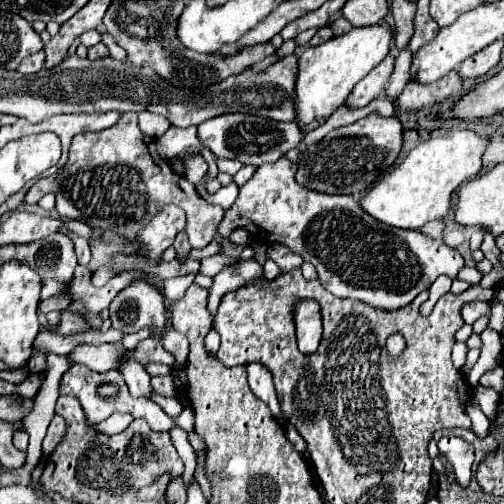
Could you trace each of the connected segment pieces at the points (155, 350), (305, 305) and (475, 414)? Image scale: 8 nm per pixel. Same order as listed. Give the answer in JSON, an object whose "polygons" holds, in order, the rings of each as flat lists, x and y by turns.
{"polygons":[[[151,337,139,343,139,347,131,351,131,357,135,357,141,365,147,365,147,363,173,365,173,357,159,345,159,341,151,341]],[[299,301,295,309,297,341,299,351,309,355,315,353,321,341,321,311,315,301]],[[471,401,471,403,467,405,467,415,469,415,469,419,471,419,473,433,475,433,477,437,487,437,487,433,489,433,489,419,483,417,483,411,479,409,479,405,477,405,475,401]]]}

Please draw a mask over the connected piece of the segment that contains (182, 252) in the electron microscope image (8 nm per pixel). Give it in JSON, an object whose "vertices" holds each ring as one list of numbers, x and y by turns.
{"vertices":[[179,231,179,233,177,233,173,247,175,247,175,251,177,251,177,259,179,259,179,261,185,261,185,255,191,251,191,245,187,243,185,231]]}

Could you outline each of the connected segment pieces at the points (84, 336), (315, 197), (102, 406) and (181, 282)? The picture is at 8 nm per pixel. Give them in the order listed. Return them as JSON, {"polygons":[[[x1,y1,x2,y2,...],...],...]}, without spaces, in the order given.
{"polygons":[[[109,329,105,333,101,333,101,331,79,331,79,333,73,333,73,335,67,335,67,337,55,335,51,331,45,331,45,333,39,333,33,341,31,357,39,350,39,345,43,347,43,351,47,349,47,351,57,353,57,355,67,355,67,353,71,353,79,345,117,343,121,339,123,339,123,333,119,333,117,329]],[[281,157,275,163,265,163,257,169,255,177,241,187,239,197,225,211,225,217,219,223,217,233,223,239,227,239,239,227,257,235,257,239,263,239,265,233,267,243,287,245,291,251,299,253,305,261,311,261,317,269,319,281,335,297,359,299,363,303,381,309,399,309,411,303,421,291,429,289,429,285,439,275,449,275,451,279,455,279,455,275,463,267,461,253,447,247,441,239,431,239,419,231,391,229,389,225,383,225,373,217,367,217,367,213,359,209,359,203,351,195,325,195,325,193,311,193,309,189,303,189,295,181,295,163,291,163,285,157]],[[73,365,65,375,63,375,63,381,61,381,61,395,73,395,81,401,81,407,85,409,85,415,89,419,89,423,97,425,101,421,105,421,111,413,115,411,121,411,121,413,131,413,133,417,145,417,147,423,151,429,155,431,169,431,175,423,185,429,185,431,191,431,193,429,193,411,187,407,175,421,169,419,161,407,145,397,133,397,127,389,127,383,123,381,121,373,119,371,105,371,105,373,97,373,97,371,91,371,87,369,85,365]],[[187,275,187,277,175,277,175,279,167,279,165,281,165,293,169,299,175,299,175,297,181,297,187,287,193,283,193,277,195,275]]]}

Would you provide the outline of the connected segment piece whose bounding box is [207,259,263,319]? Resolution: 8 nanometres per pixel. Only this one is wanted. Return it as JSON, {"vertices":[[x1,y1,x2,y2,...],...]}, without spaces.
{"vertices":[[239,261,235,267,225,267,221,269,215,277,213,277,213,287,209,289,209,299,207,299,207,309,211,313,211,319,215,319,217,313,217,305,221,301,221,297,227,291,235,291,243,285,247,285,249,281,253,281,255,277,263,275,263,267,255,261]]}

